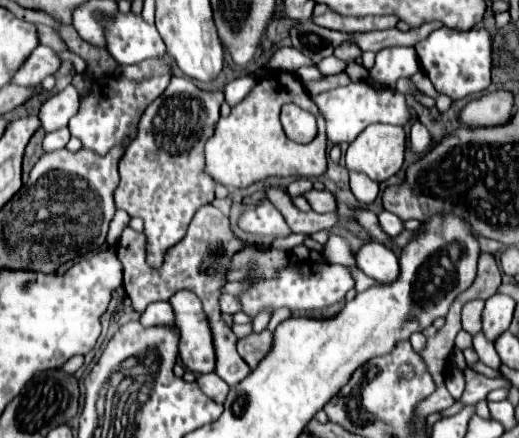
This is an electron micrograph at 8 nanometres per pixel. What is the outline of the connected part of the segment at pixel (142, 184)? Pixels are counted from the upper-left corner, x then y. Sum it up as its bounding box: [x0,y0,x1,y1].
[115,76,223,268]

